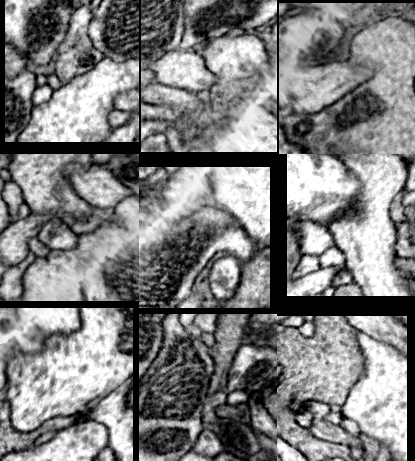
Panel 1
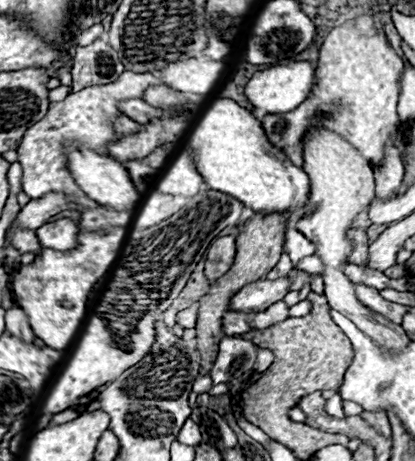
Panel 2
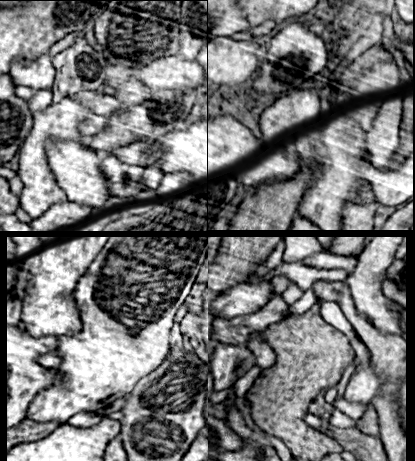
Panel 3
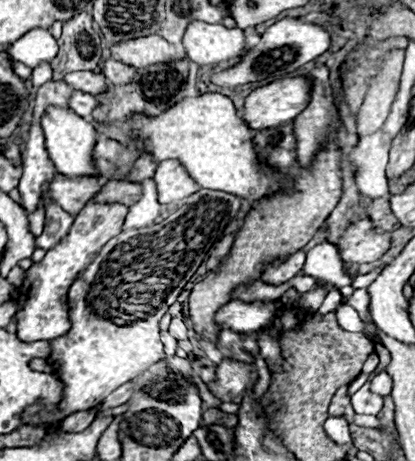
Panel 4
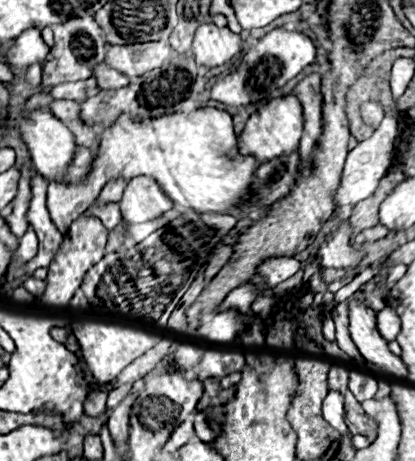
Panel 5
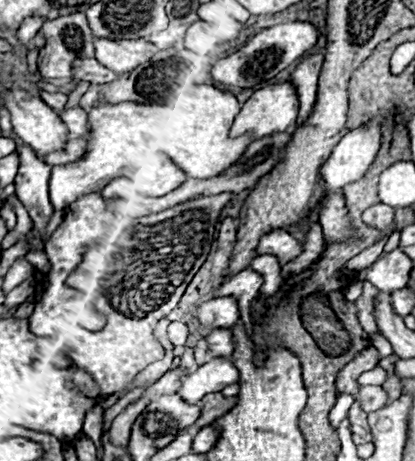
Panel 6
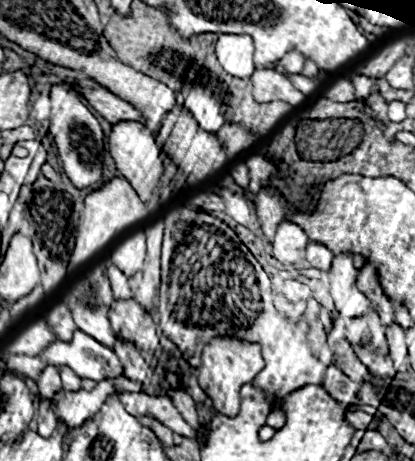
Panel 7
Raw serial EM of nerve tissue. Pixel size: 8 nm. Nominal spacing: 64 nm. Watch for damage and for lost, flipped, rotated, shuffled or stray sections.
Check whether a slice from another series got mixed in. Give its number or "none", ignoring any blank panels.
none

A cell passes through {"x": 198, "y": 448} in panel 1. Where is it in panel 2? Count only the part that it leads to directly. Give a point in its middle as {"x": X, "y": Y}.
{"x": 192, "y": 435}

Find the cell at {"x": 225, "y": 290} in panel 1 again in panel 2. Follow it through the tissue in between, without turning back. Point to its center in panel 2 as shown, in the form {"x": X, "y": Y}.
{"x": 222, "y": 253}

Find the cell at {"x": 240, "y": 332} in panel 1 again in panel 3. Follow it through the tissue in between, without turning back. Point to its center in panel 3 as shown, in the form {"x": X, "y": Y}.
{"x": 265, "y": 217}

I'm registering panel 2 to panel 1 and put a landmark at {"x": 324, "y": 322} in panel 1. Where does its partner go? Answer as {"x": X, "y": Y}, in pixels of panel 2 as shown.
{"x": 315, "y": 307}

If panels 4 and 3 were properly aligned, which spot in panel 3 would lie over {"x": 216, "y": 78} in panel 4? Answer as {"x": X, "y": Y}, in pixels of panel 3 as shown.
{"x": 226, "y": 95}

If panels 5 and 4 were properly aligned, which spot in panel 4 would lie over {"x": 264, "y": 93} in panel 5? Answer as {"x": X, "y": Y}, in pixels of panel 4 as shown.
{"x": 262, "y": 79}

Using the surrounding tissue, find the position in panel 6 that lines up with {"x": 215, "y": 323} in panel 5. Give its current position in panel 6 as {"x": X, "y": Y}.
{"x": 225, "y": 304}

